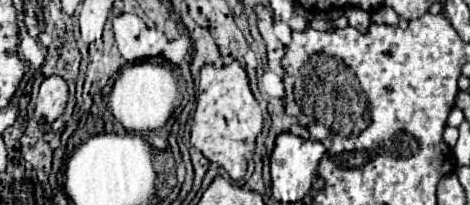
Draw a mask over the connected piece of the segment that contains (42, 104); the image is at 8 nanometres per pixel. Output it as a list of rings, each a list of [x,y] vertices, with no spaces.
[[[50,76],[42,82],[40,94],[34,108],[34,120],[44,126],[52,124],[62,112],[68,102],[68,86],[60,76]]]

